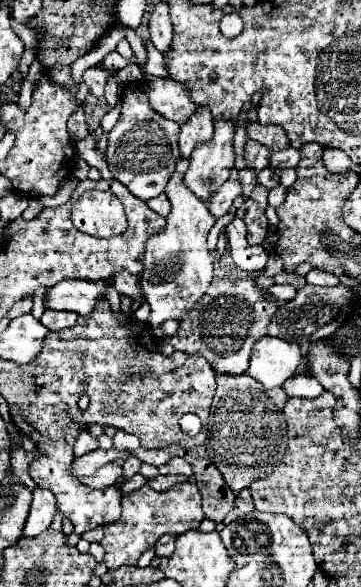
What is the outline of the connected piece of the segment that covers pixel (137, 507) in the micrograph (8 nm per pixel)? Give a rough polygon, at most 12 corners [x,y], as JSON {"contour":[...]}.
{"contour":[[195,482],[123,496],[105,526],[105,566],[135,566],[203,520]]}

